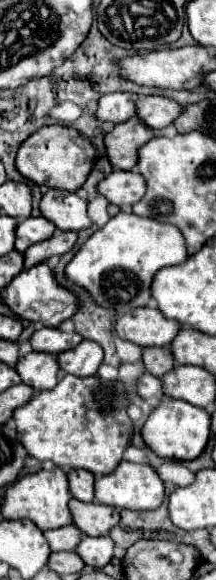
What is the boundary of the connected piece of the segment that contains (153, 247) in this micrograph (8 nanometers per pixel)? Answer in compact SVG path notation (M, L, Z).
M121 211L79 247L75 257L65 267L65 277L83 287L97 305L129 311L147 305L151 299L149 287L159 269L179 265L185 259L185 239L177 227Z

